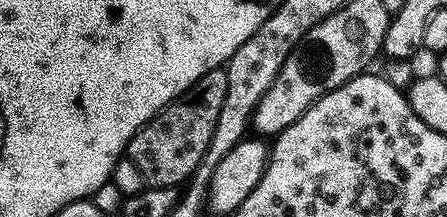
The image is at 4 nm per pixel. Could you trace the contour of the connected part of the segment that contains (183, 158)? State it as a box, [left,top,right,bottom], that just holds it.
[128,68,228,189]

